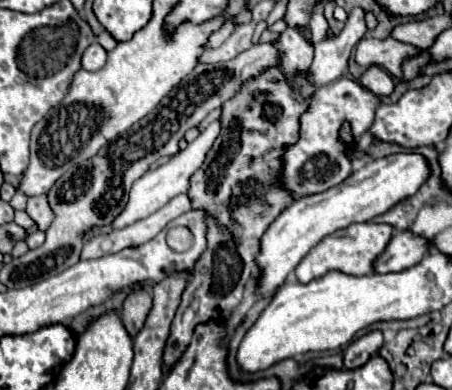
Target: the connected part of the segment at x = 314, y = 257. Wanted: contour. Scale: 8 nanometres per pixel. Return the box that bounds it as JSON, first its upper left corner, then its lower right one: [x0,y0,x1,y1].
[295,223,393,283]

